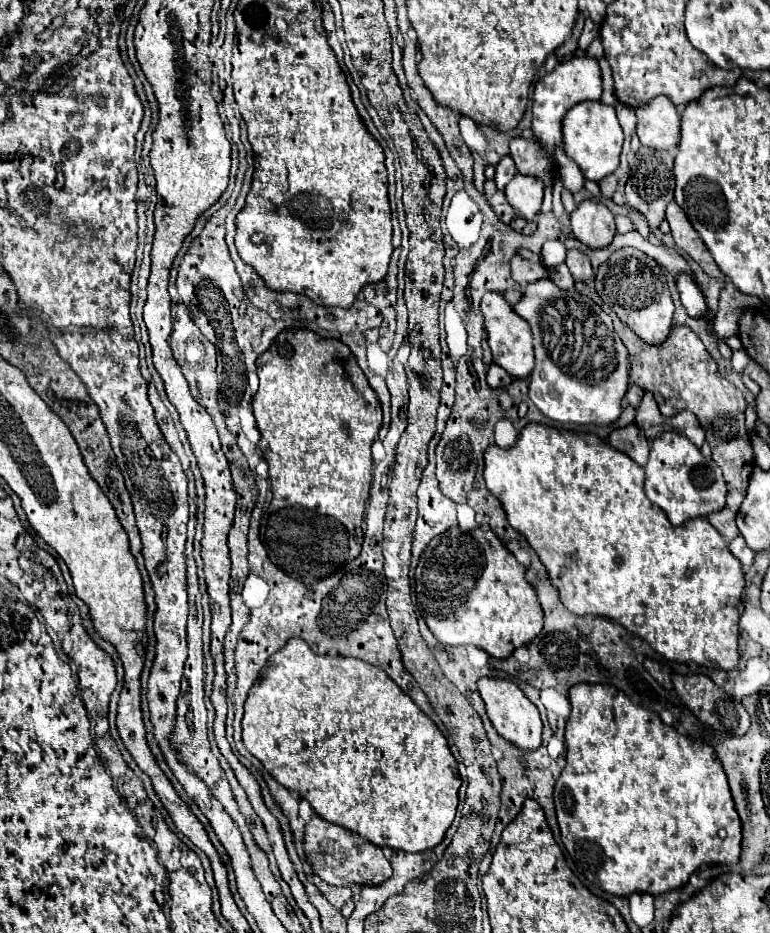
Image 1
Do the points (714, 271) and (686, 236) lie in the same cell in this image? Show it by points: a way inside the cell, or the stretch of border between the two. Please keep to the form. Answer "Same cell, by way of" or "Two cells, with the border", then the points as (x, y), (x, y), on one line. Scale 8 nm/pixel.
Same cell, by way of (699, 256)

